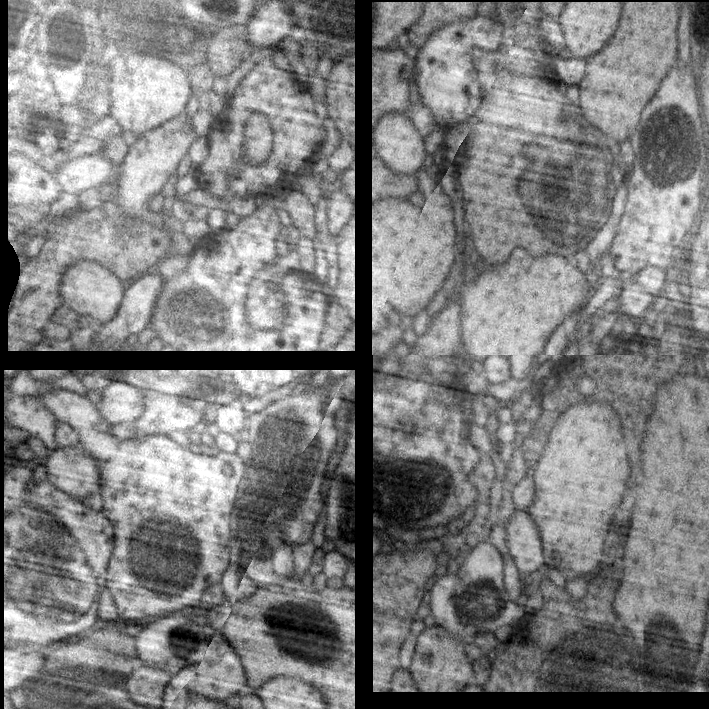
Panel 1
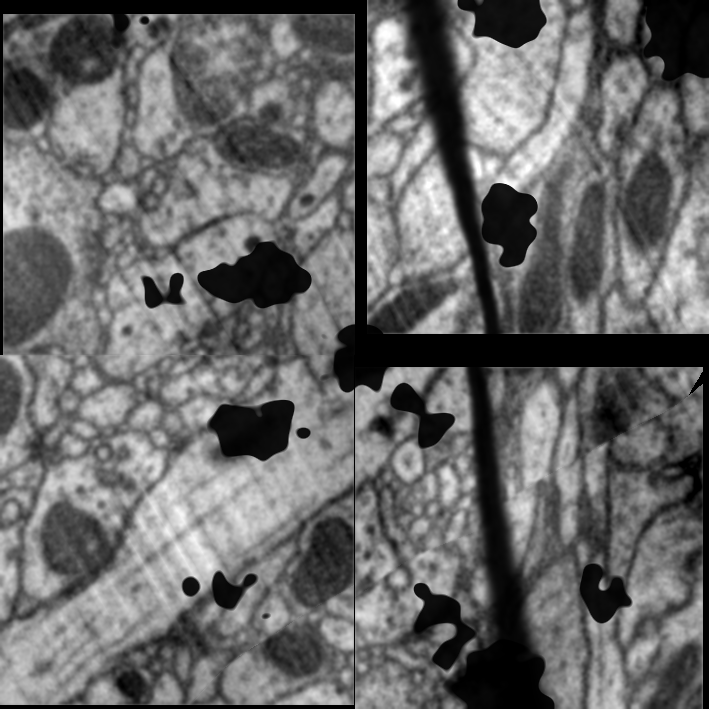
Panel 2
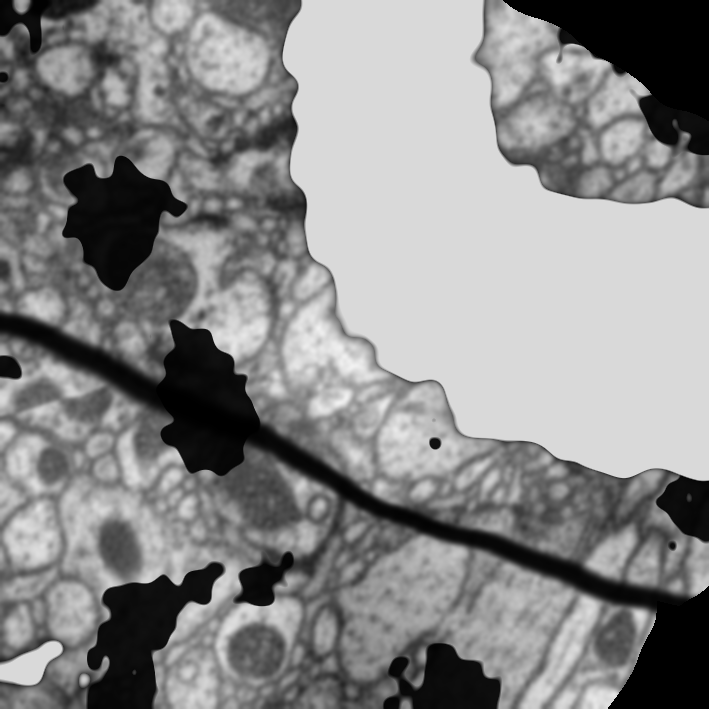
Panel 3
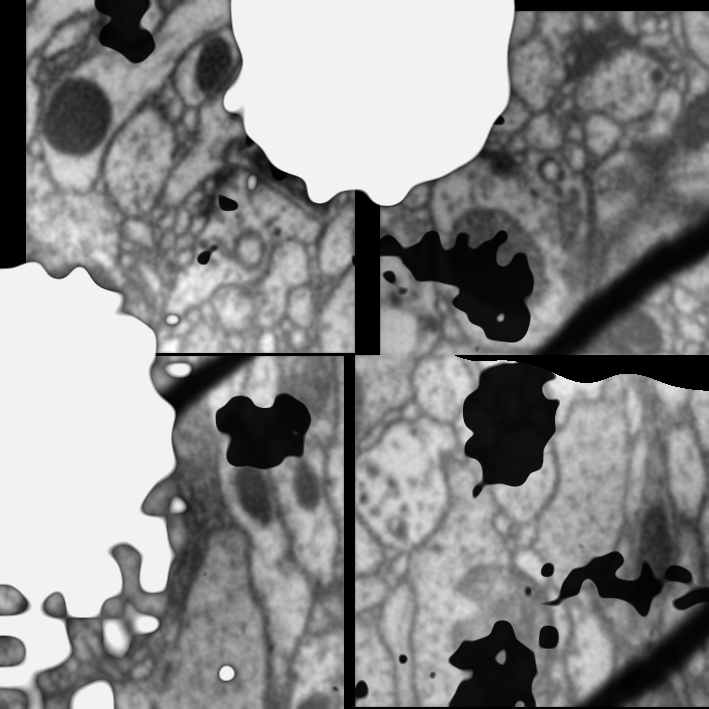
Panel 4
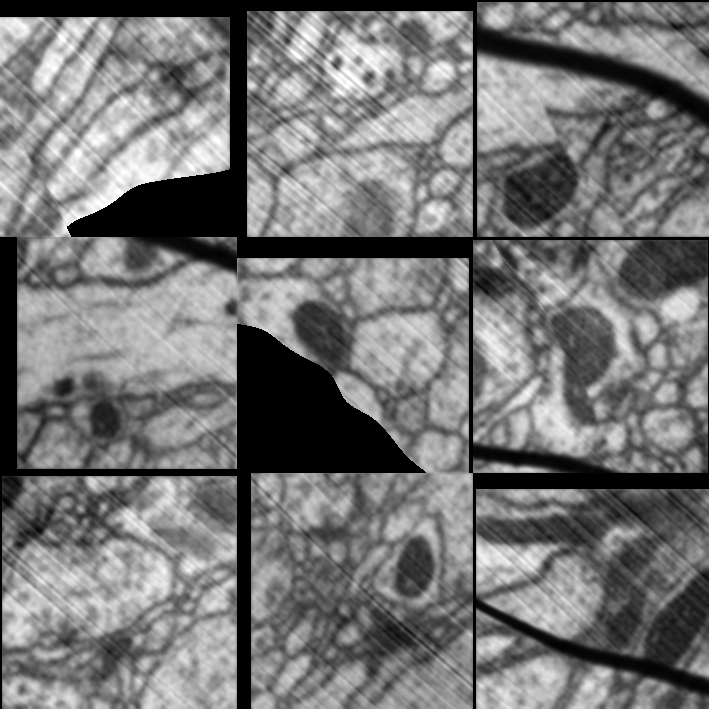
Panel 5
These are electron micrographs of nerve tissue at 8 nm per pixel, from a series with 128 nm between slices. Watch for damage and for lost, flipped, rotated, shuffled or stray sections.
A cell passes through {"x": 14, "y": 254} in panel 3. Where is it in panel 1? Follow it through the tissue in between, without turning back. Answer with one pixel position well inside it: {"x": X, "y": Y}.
{"x": 172, "y": 509}

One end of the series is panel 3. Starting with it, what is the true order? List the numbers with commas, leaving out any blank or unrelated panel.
3, 1, 4, 2, 5

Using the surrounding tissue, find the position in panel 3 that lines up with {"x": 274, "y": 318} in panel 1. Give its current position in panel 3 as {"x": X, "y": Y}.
{"x": 221, "y": 323}

